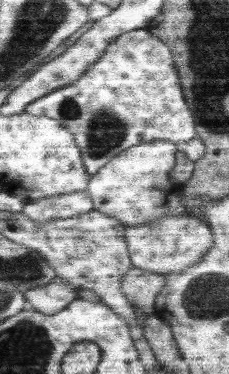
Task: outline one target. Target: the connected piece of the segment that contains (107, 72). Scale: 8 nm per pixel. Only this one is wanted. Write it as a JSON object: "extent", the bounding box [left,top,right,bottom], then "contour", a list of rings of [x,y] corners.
{"extent":[24,28,196,176],"contour":[[[147,28],[119,34],[107,44],[105,53],[101,54],[101,59],[97,59],[95,65],[89,67],[89,72],[85,72],[85,77],[81,77],[79,81],[71,85],[55,89],[49,95],[39,97],[25,107],[24,112],[33,116],[46,116],[63,123],[64,127],[73,134],[82,155],[85,171],[91,176],[95,175],[120,151],[134,145],[163,140],[182,146],[196,138],[196,121],[183,97],[169,46],[159,38],[153,37]]]}

